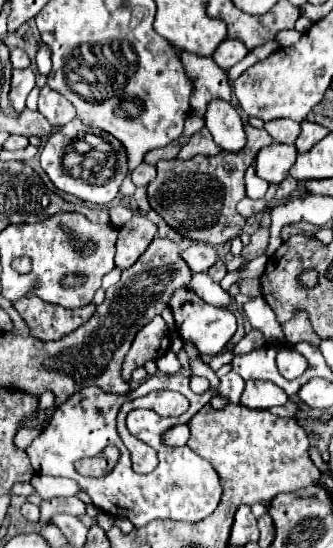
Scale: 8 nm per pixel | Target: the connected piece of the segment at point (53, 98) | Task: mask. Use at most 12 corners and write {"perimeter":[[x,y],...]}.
{"perimeter":[[40,88],[38,112],[60,128],[76,116],[62,94]]}

